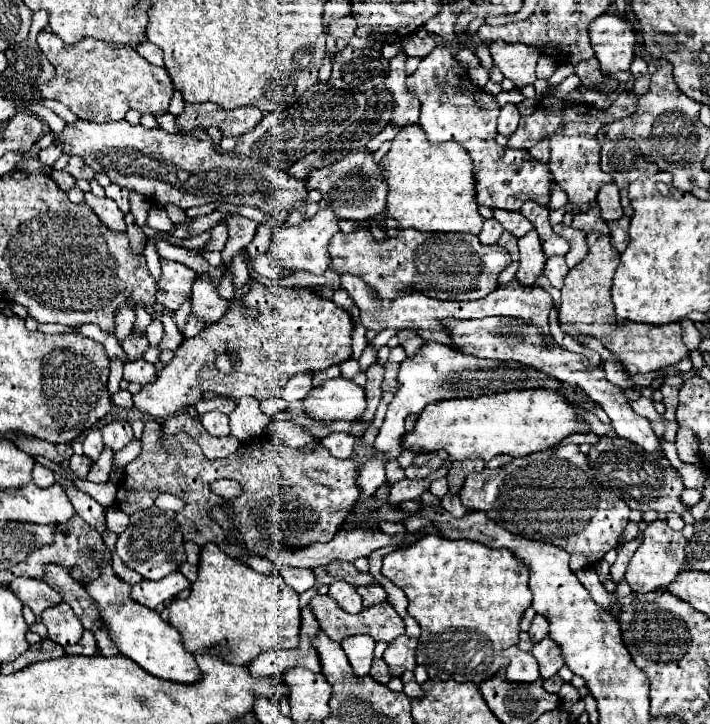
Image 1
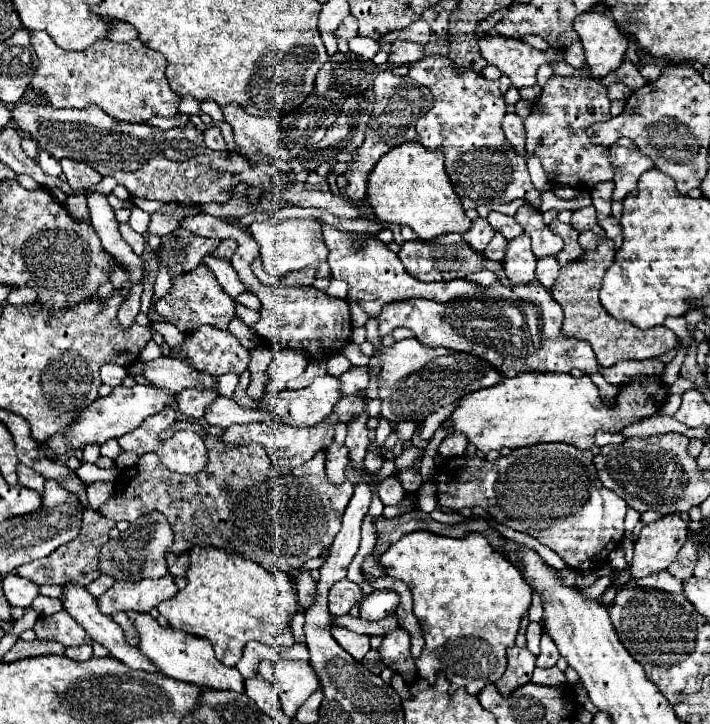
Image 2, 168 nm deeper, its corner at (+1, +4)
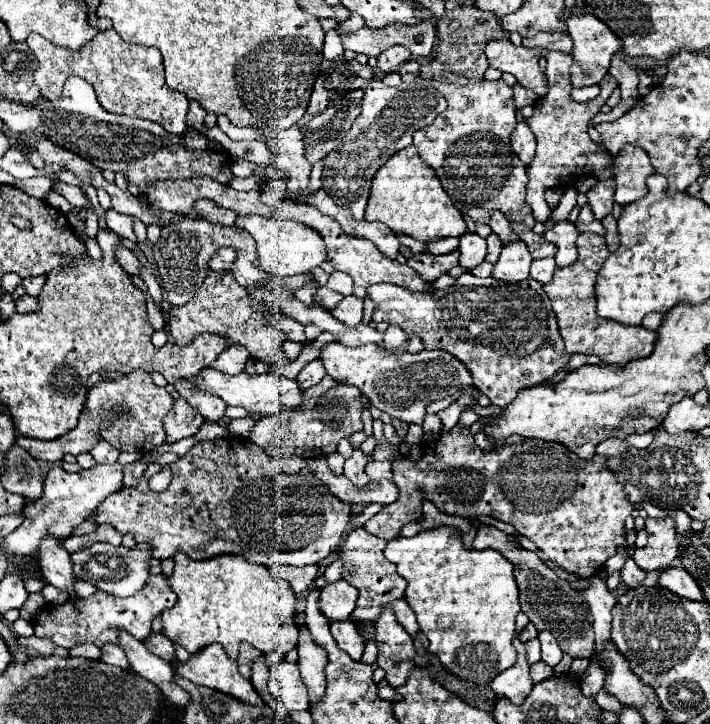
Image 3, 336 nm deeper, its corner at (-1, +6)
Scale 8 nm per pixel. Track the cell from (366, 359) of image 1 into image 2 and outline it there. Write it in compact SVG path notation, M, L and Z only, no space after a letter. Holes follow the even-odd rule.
M535 281L517 287L505 287L501 283L489 285L483 295L477 293L451 303L435 303L427 299L391 303L383 309L377 321L381 339L389 335L395 327L407 327L427 347L447 347L477 355L497 367L505 377L513 377L515 373L525 371L567 373L573 369L581 369L599 387L603 403L611 407L615 405L615 397L619 395L621 385L607 383L605 377L599 373L599 365L591 345L577 339L567 339L559 333L563 311L559 303L555 303L551 295Z

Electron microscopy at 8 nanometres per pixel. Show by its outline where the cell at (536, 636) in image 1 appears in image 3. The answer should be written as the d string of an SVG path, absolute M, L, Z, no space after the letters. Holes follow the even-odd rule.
M529 639L525 643L525 649L527 649L527 661L529 661L529 665L541 661L541 643L539 643L539 639Z

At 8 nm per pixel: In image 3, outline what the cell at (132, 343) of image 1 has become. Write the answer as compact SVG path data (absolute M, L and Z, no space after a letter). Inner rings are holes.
M121 245L115 249L115 259L129 275L139 275L139 259L133 255L133 251Z

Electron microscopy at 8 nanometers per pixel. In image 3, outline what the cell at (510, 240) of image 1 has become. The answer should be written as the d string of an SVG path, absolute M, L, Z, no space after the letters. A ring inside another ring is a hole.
M491 233L489 237L487 237L487 257L485 257L485 261L489 261L489 263L495 263L497 261L497 257L499 257L499 253L501 253L501 241L499 241L499 237L495 235L495 233Z

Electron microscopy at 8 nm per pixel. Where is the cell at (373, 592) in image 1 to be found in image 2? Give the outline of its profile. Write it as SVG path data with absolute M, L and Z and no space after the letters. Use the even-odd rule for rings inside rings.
M373 591L359 603L359 613L367 621L379 621L391 613L395 613L399 605L399 595L395 591Z

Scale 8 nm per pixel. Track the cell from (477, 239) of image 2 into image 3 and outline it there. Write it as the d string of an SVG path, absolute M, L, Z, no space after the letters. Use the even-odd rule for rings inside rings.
M465 233L461 235L461 247L459 247L459 265L463 269L473 269L479 263L483 263L487 255L487 245L485 239L479 237L477 233Z

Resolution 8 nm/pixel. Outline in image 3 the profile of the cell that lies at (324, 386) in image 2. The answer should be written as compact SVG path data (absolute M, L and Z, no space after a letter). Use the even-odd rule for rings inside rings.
M207 367L207 369L201 369L195 377L191 377L191 381L197 381L197 387L201 391L215 393L227 405L239 405L247 409L249 413L271 415L271 413L281 413L281 411L295 411L301 405L301 389L297 387L297 381L277 375L275 371L269 371L263 375L249 375L245 371L239 375L227 375L227 373Z

